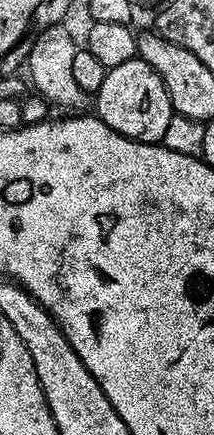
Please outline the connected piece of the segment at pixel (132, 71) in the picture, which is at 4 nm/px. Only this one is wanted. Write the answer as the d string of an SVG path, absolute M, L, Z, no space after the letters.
M137 58L107 71L104 86L100 86L96 100L96 115L99 120L112 126L112 130L145 144L161 141L166 135L171 118L176 114L160 74L156 74L156 70L148 66L148 62Z

